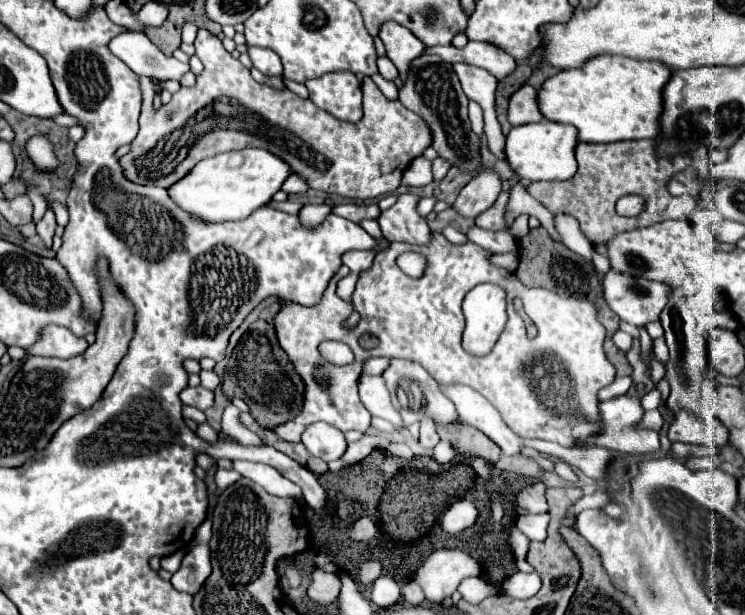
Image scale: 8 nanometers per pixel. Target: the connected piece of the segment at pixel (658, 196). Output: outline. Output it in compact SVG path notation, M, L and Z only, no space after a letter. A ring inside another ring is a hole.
M627 140L613 144L583 144L579 142L575 152L579 160L579 170L573 178L565 182L533 182L527 192L537 198L549 212L565 212L579 220L581 232L591 244L605 244L621 230L633 230L651 226L669 218L687 218L697 202L691 196L671 196L665 188L667 180L691 164L689 156L677 154L675 158L659 158L655 154L655 140ZM627 194L643 196L645 208L639 216L619 216L615 212L615 202Z

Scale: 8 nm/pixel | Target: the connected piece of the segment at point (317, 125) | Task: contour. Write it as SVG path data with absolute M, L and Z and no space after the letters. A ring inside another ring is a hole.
M203 28L195 38L195 48L199 58L207 58L207 60L201 60L205 68L197 76L195 86L191 88L181 86L173 94L169 104L163 104L161 108L155 110L151 106L151 98L147 92L147 80L139 80L141 92L147 94L141 106L139 132L131 142L131 150L119 158L119 164L123 166L123 176L135 184L169 188L175 182L179 182L179 178L183 178L203 158L213 158L215 154L257 146L257 148L271 150L283 160L289 160L289 166L293 168L293 172L301 174L309 182L309 186L315 190L339 194L345 198L367 200L367 198L379 198L381 194L395 192L401 186L405 168L415 158L423 156L423 152L431 146L431 130L423 122L423 118L407 110L399 100L387 100L369 76L365 76L361 82L363 118L357 124L347 124L343 120L331 118L331 114L327 114L325 110L319 110L311 100L303 100L291 90L273 90L271 86L255 82L249 70L223 48L221 40Z

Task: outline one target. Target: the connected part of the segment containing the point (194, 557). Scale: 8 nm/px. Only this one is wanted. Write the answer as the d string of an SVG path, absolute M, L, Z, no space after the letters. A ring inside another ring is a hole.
M205 520L197 532L195 532L195 540L197 546L193 550L187 552L187 556L183 558L181 568L173 574L171 584L175 590L179 592L187 592L187 594L197 594L199 588L203 586L203 582L209 578L211 574L211 556L209 556L209 540L211 540L211 522Z

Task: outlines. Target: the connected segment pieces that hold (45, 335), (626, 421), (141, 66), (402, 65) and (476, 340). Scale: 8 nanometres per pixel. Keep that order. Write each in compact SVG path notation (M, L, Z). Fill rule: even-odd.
M45 326L40 334L40 339L35 346L25 348L29 356L55 356L55 358L73 358L83 354L87 348L87 340L73 336L71 330L61 326Z
M625 394L625 396L617 396L611 400L605 400L599 404L601 410L601 418L603 418L603 432L597 438L591 438L589 442L601 448L609 448L609 450L619 450L619 452L627 452L627 454L651 454L657 452L661 448L661 440L659 440L659 432L653 430L637 430L633 428L641 416L643 416L643 406L641 406L641 396L637 394Z
M121 32L109 42L111 54L123 60L137 76L155 76L159 80L181 80L189 64L165 56L143 32Z
M385 22L379 28L379 38L387 48L387 56L395 62L401 80L405 80L409 64L423 54L425 44L397 22Z
M479 284L475 286L463 300L463 314L465 314L465 332L462 336L462 346L467 352L483 356L489 354L489 350L493 348L493 342L499 338L499 332L503 330L505 322L507 322L507 314L505 314L505 290L497 284Z

